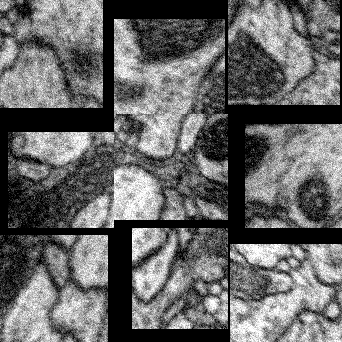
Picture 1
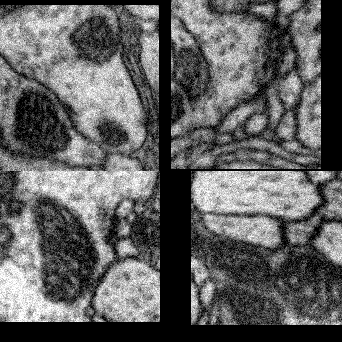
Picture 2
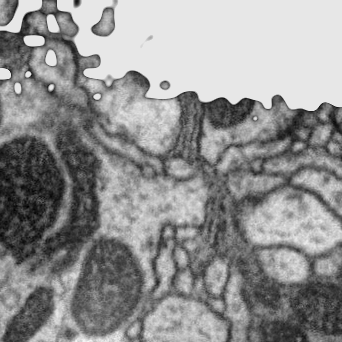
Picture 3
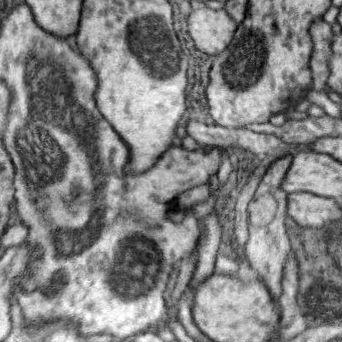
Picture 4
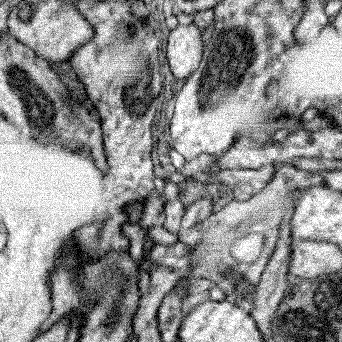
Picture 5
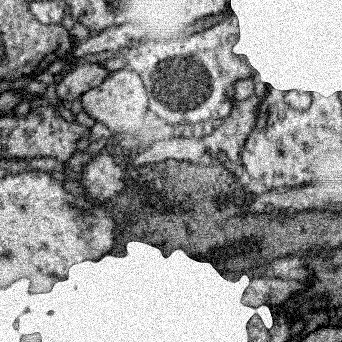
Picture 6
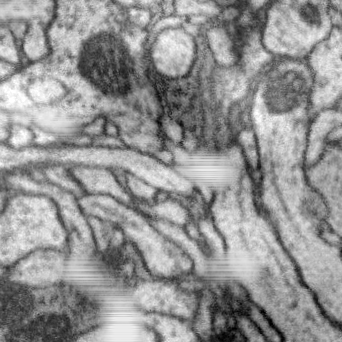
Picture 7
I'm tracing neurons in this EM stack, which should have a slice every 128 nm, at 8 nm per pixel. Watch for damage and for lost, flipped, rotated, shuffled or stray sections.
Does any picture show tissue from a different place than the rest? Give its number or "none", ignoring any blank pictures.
6

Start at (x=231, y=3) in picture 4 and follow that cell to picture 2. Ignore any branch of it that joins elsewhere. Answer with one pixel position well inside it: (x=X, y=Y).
(x=192, y=72)

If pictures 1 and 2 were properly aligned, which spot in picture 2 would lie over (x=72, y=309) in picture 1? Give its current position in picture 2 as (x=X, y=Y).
(x=327, y=204)

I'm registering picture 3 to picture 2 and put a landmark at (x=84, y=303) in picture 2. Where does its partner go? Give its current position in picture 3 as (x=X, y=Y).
(x=115, y=328)

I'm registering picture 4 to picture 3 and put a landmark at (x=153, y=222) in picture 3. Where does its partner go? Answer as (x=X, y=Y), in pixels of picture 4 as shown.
(x=174, y=188)

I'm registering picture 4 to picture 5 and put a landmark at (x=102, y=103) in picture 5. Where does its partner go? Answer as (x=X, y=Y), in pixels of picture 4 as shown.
(x=110, y=65)

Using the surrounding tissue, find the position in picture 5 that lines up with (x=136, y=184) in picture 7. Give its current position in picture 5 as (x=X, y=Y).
(x=216, y=189)

